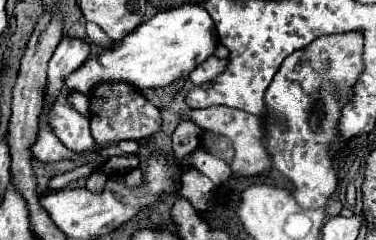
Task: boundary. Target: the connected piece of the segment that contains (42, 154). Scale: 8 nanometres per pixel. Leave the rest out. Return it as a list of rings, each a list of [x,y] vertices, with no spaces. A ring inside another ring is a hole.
[[[40,115],[40,133],[38,135],[40,135],[38,143],[34,143],[34,151],[32,151],[32,157],[36,161],[52,163],[52,161],[60,161],[62,157],[70,157],[70,159],[78,157],[74,151],[58,143],[58,137],[54,137],[50,127],[46,127],[46,115]]]

